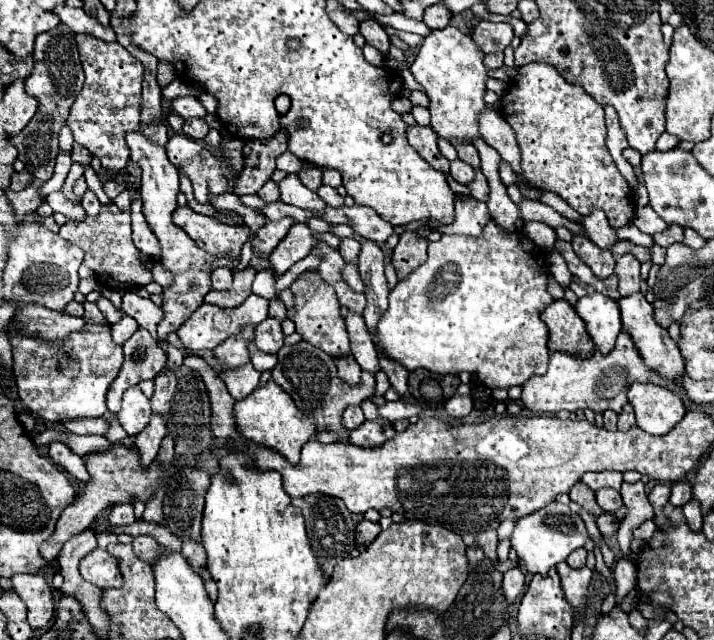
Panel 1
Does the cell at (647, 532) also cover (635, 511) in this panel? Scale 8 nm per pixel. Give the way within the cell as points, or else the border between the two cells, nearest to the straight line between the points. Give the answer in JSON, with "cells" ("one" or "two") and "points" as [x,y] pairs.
{"cells":"two","points":[[632,538],[634,530],[638,528],[638,526],[640,526],[642,522],[654,519]]}

